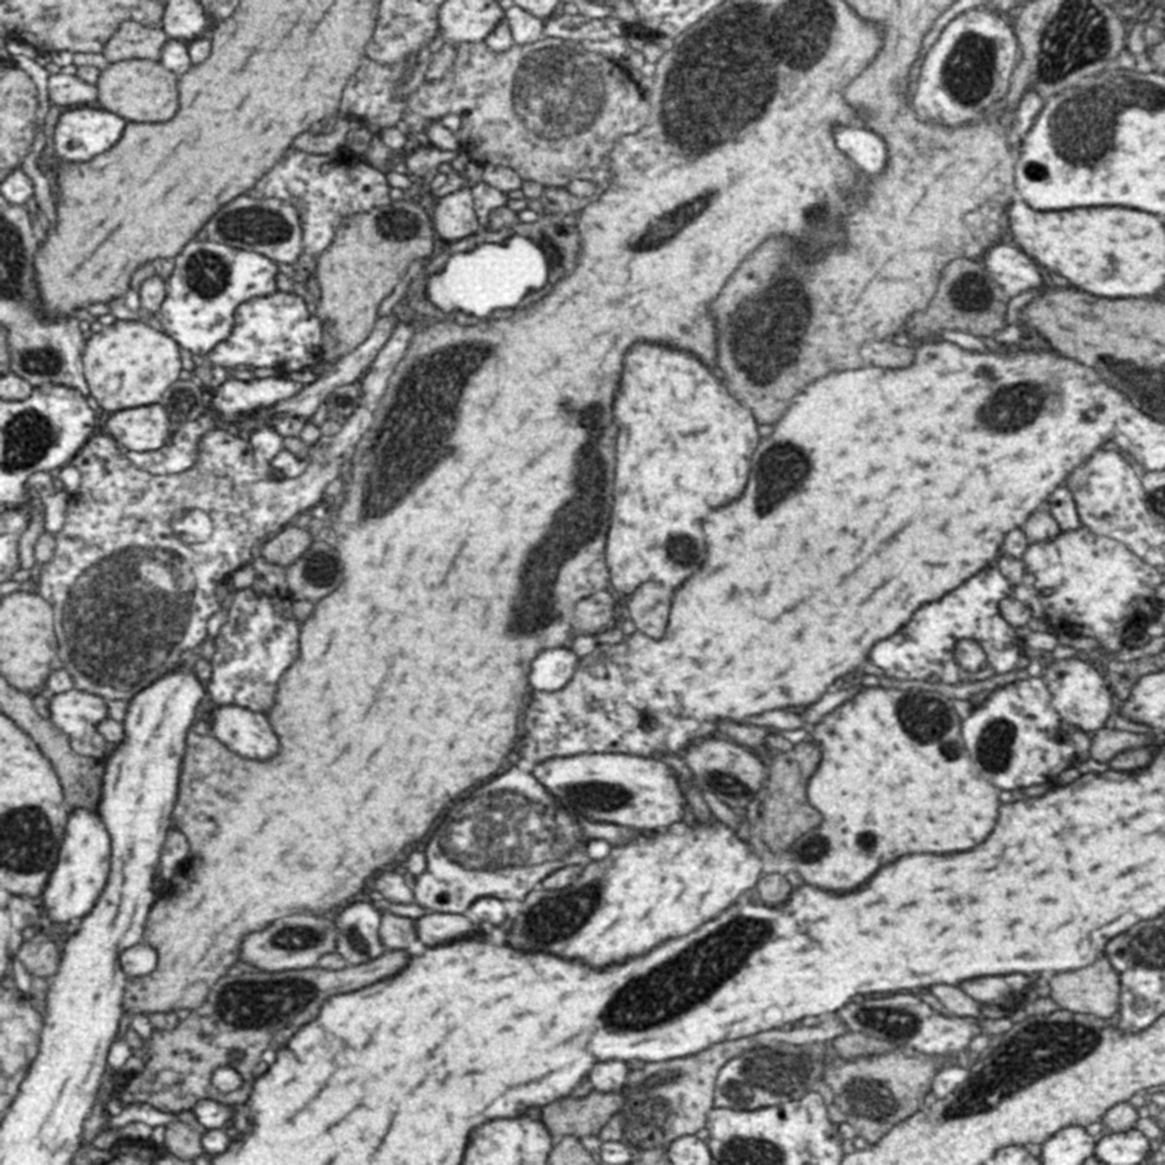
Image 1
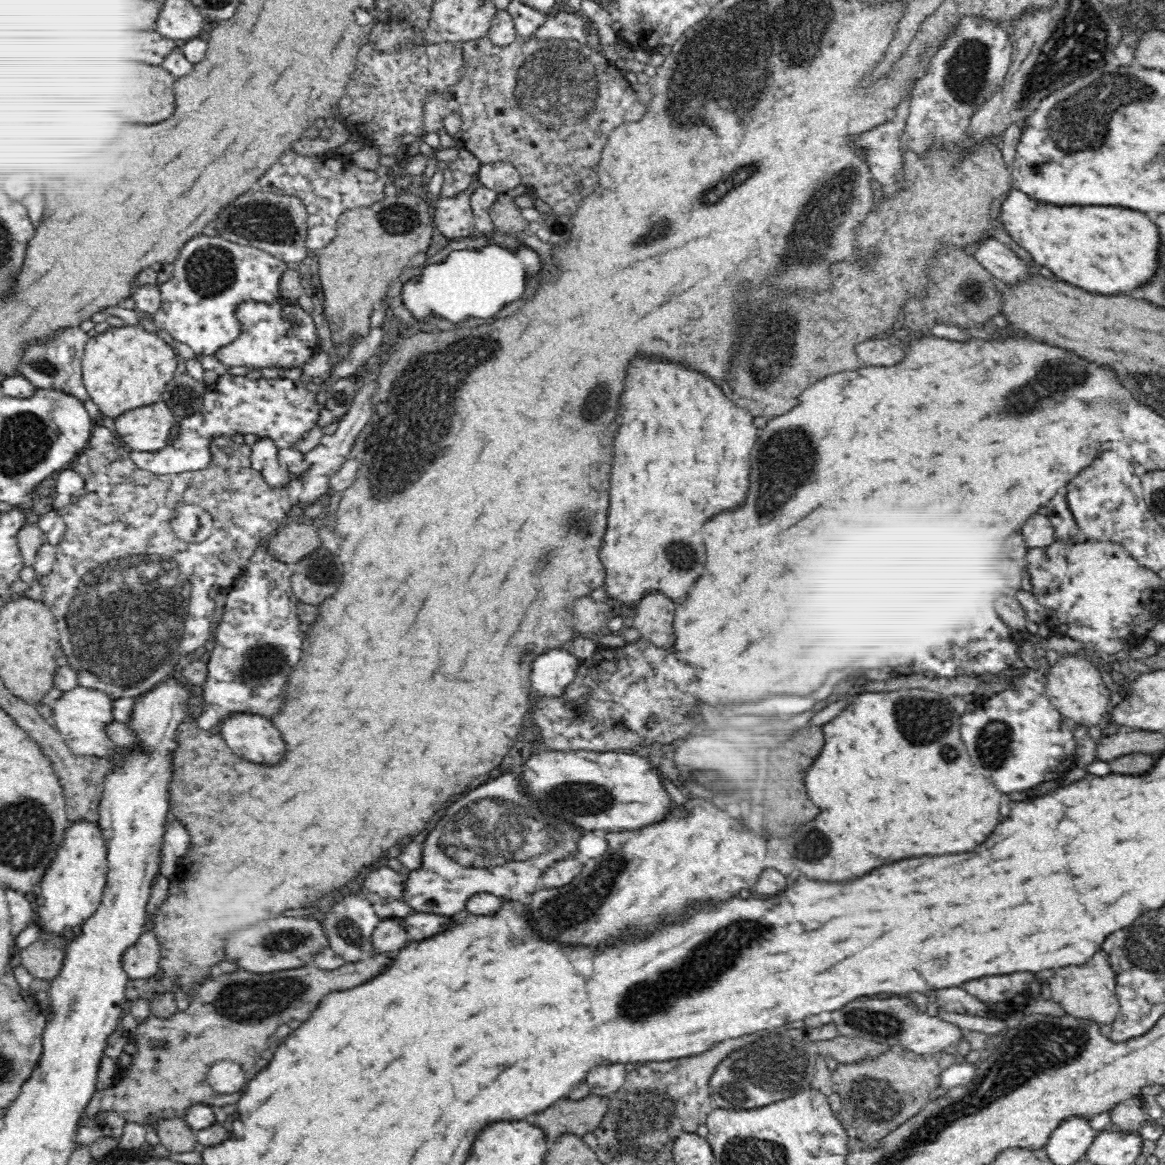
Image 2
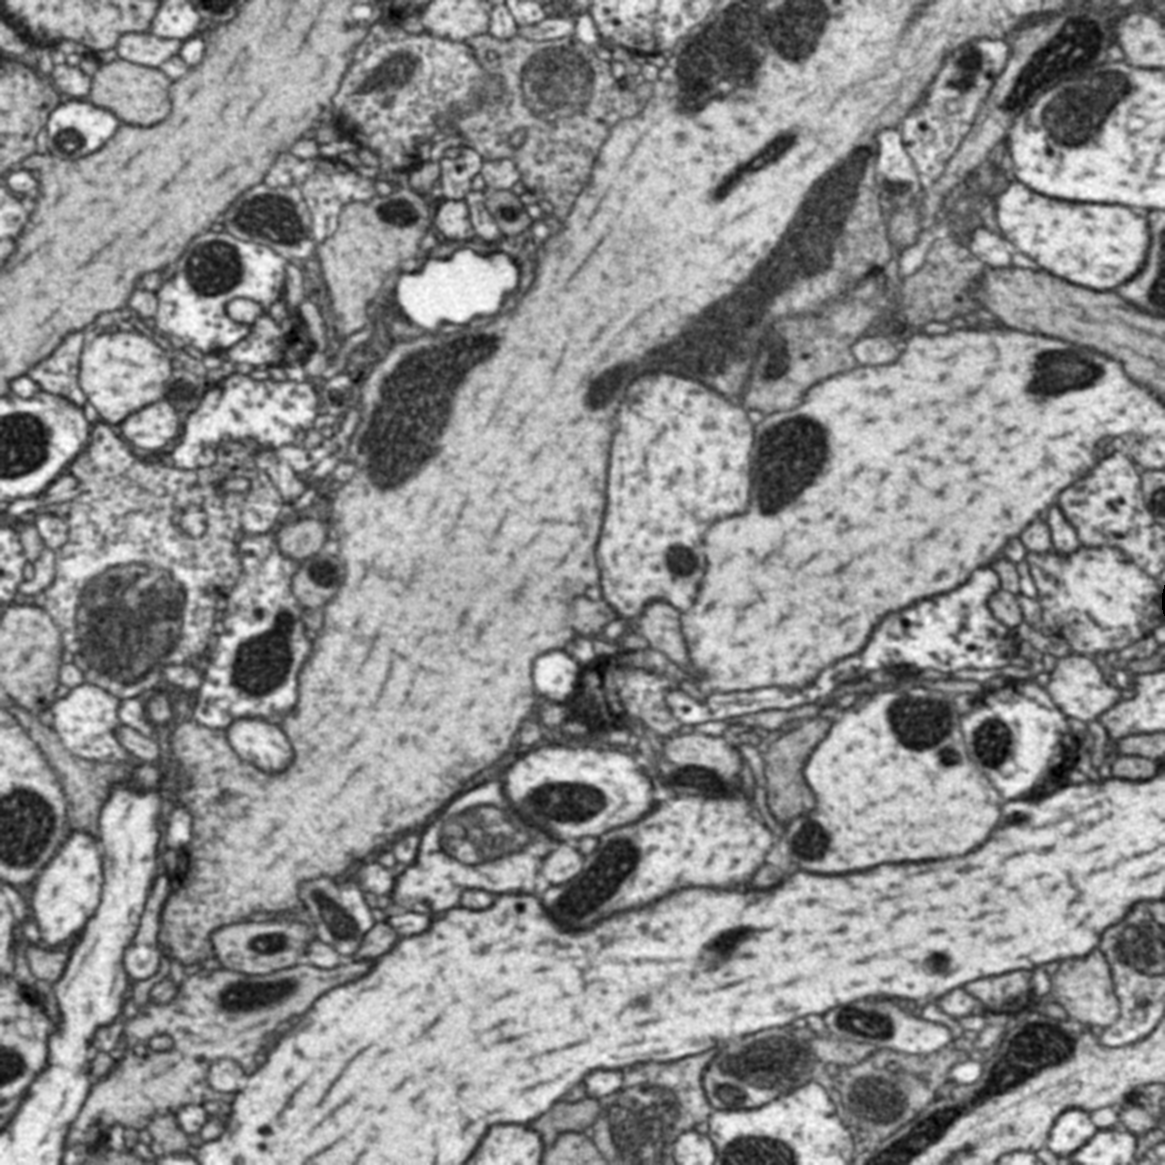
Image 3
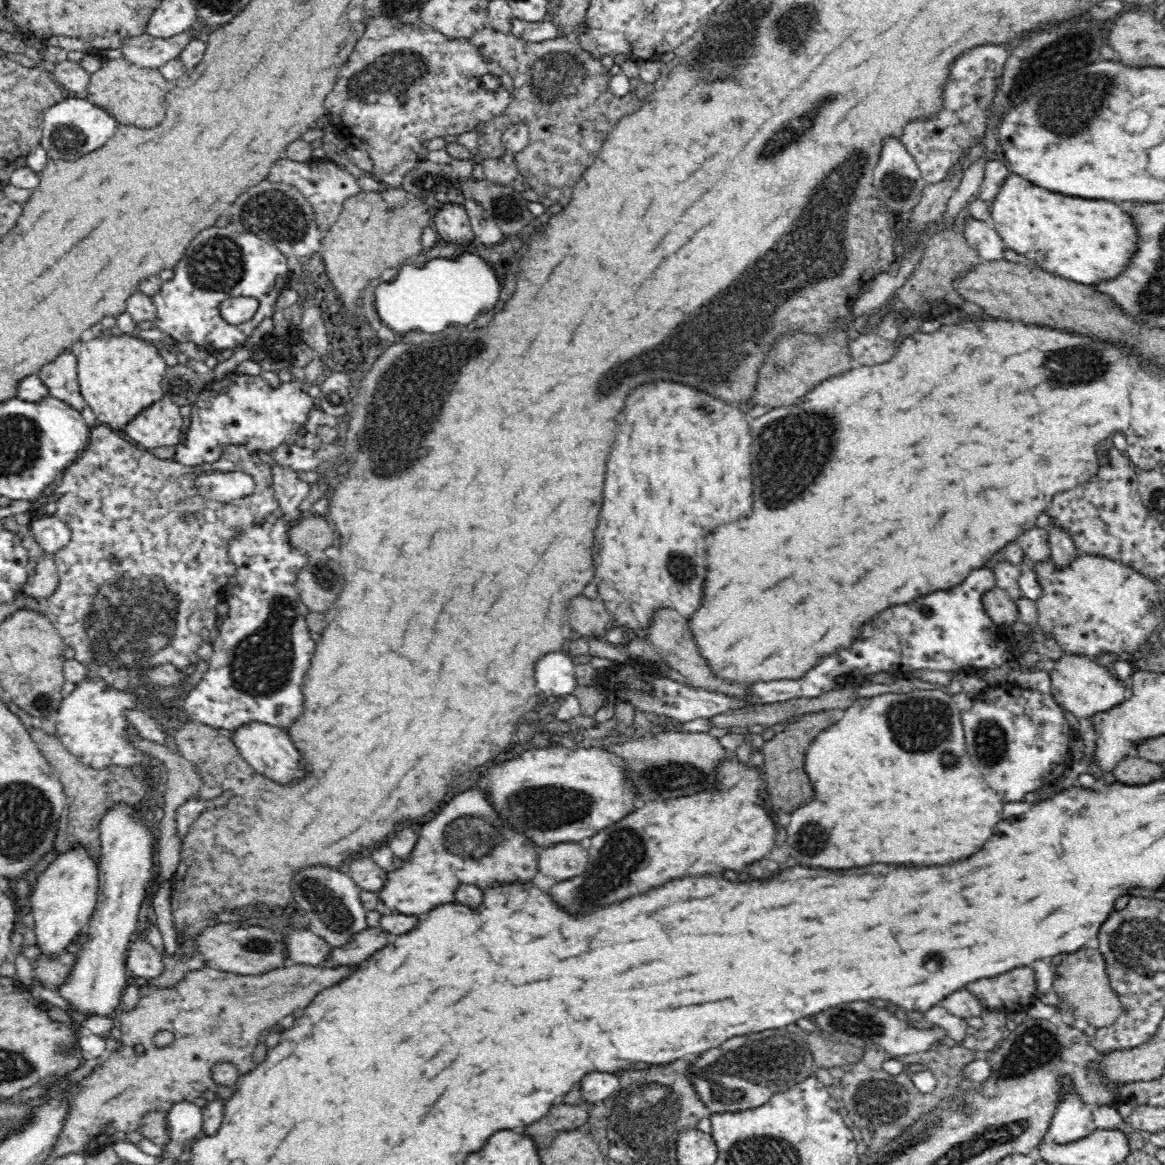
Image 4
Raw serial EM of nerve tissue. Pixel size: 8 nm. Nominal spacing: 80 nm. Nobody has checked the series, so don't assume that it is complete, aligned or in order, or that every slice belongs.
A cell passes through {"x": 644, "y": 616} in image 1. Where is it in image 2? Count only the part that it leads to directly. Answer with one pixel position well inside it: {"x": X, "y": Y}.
{"x": 654, "y": 618}

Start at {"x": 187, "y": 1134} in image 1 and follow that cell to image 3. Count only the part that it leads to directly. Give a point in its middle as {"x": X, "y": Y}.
{"x": 163, "y": 1129}

